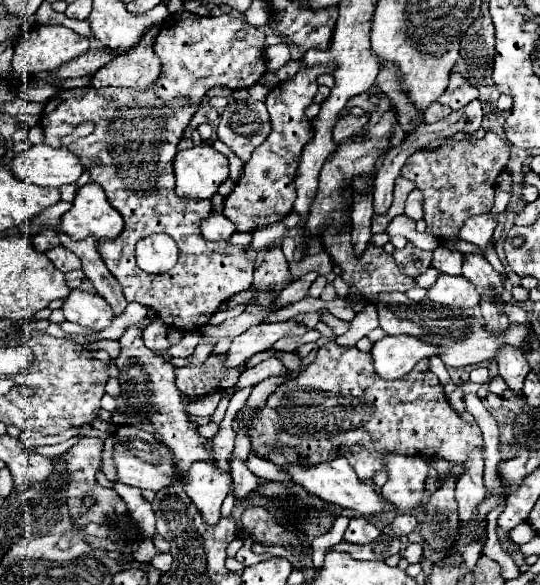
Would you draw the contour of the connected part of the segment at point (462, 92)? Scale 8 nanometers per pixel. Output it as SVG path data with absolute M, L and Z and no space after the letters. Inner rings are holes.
M451 75L449 87L445 89L445 93L437 101L451 107L451 109L461 109L463 105L471 103L477 97L479 97L479 91L473 85L469 85L461 75Z

